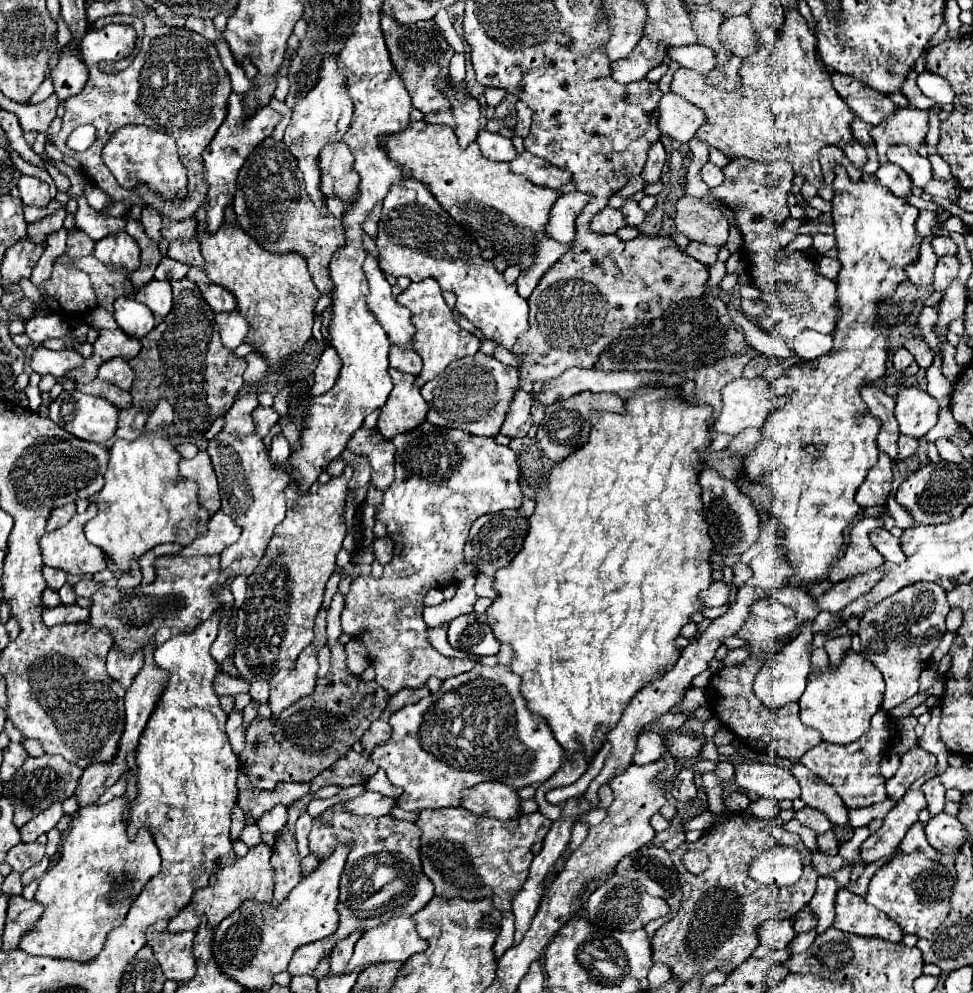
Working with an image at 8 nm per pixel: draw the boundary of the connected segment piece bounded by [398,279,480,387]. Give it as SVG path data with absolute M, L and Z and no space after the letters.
M424 279L422 283L410 283L410 287L400 293L398 303L404 305L406 309L410 309L410 313L412 313L410 321L416 327L416 333L412 335L412 345L414 345L414 351L424 361L422 373L414 381L416 387L422 387L430 379L434 379L452 361L458 361L458 359L468 357L468 355L474 355L480 349L480 339L456 325L456 321L452 317L452 309L444 303L442 289L440 289L440 285L434 279Z

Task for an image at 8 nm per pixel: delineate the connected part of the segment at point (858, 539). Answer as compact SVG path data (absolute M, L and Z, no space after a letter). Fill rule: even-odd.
M876 517L860 519L852 531L850 531L850 543L846 545L846 555L840 557L828 573L828 581L840 583L850 577L856 577L860 573L866 573L868 569L880 567L884 563L884 557L870 545L868 533L874 531L874 527L882 527L882 521Z

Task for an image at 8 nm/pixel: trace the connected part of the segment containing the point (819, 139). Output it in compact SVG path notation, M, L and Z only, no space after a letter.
M786 9L786 19L784 19L784 25L782 25L782 29L780 29L780 41L778 41L778 43L776 43L776 41L777 41L777 36L778 36L778 31L776 31L776 39L768 39L768 41L764 41L764 43L760 43L760 39L758 39L758 49L757 49L757 51L756 51L756 53L754 53L754 54L752 54L752 55L750 55L750 56L748 56L748 57L747 57L747 58L745 58L745 59L744 59L744 60L743 60L743 63L742 63L742 67L740 67L740 77L742 77L742 83L754 83L754 85L752 85L752 87L742 87L742 89L740 89L740 91L734 91L734 93L726 93L726 92L725 92L725 91L722 91L722 90L717 90L717 89L716 89L716 88L714 88L714 87L712 87L712 85L708 85L708 83L706 83L706 77L704 77L704 75L702 75L702 73L698 73L698 71L692 71L692 69L684 69L684 67L682 67L682 69L680 69L680 71L678 71L678 73L676 73L676 75L674 75L674 81L672 81L672 91L674 91L674 93L676 93L676 95L680 95L680 97L684 97L684 99L686 99L686 101L690 101L690 103L692 103L692 105L696 105L696 107L700 107L700 109L702 109L702 111L704 111L704 115L706 115L706 125L702 125L702 129L700 129L700 131L698 131L698 133L696 133L696 137L698 137L698 139L700 139L700 141L706 141L706 143L708 143L708 145L712 145L712 147L716 147L716 149L720 149L720 151L722 151L722 153L724 153L724 155L726 155L726 157L730 157L730 159L734 159L734 157L750 157L750 159L754 159L754 161L756 161L756 163L774 163L774 161L788 161L788 163L790 163L790 165L792 165L792 167L794 167L794 171L796 171L796 173L798 173L798 175L802 175L802 177L804 177L804 179L806 179L806 181L808 181L808 183L814 183L814 185L816 185L816 183L818 183L818 185L822 185L822 171L820 171L820 165L818 165L818 153L820 153L820 149L822 149L822 147L826 147L826 145L834 145L834 147L840 147L840 149L842 149L842 151L844 151L844 153L846 153L846 157L848 157L848 159L850 159L850 163L852 163L852 165L854 165L854 167L858 167L858 169L862 169L862 167L864 167L864 165L866 165L866 161L868 161L868 155L866 155L866 151L864 151L864 147L862 147L862 145L860 145L860 143L858 143L858 141L856 141L856 139L854 139L854 137L852 137L852 133L850 133L850 123L852 123L852 119L854 119L854 113L852 113L852 109L850 109L850 107L848 107L848 105L846 105L846 103L844 103L844 101L842 101L842 97L838 97L838 93L836 93L836 89L834 89L834 87L832 87L832 81L830 81L830 73L828 73L828 71L826 71L826 69L824 69L824 67L822 67L822 65L820 65L820 63L818 63L818 59L816 59L816 53L814 53L814 49L816 49L816 35L814 35L814 33L812 33L812 31L810 31L810 27L808 27L808 25L806 25L806 21L804 21L804 17L800 17L800 13L798 13L798 11L792 11L792 9Z

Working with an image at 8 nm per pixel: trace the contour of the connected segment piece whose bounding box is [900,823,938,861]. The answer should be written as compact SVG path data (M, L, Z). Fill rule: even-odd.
M916 823L916 825L910 827L910 831L906 833L904 841L900 843L900 849L902 849L904 853L914 853L914 851L918 851L918 853L924 853L926 857L938 861L938 853L936 853L934 849L930 849L930 845L928 845L928 841L926 841L926 835L924 835L924 827L922 827L920 823Z

